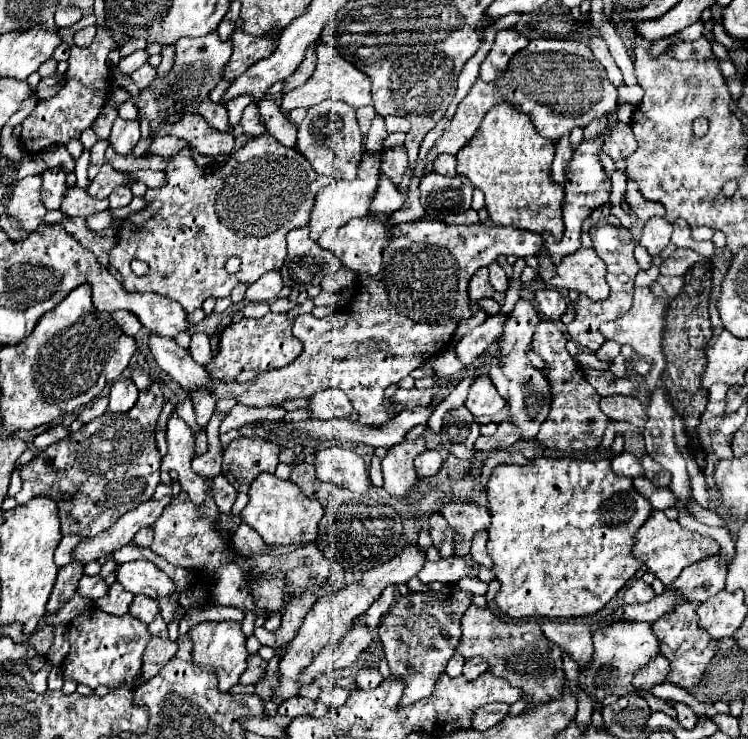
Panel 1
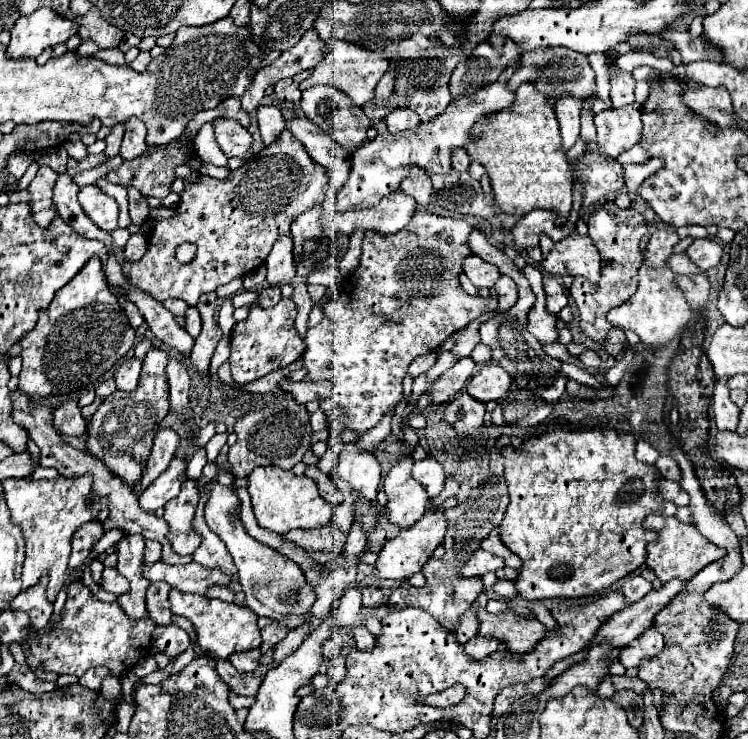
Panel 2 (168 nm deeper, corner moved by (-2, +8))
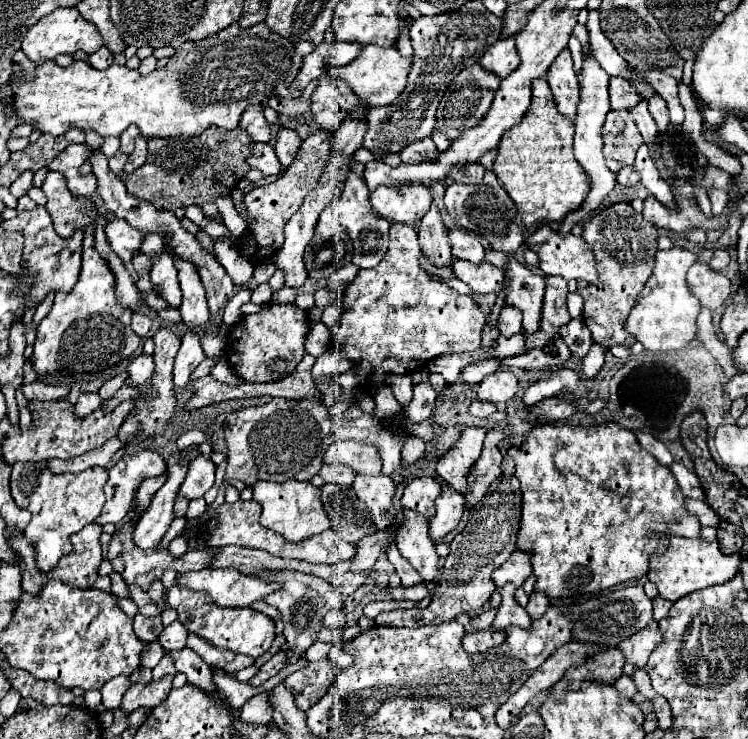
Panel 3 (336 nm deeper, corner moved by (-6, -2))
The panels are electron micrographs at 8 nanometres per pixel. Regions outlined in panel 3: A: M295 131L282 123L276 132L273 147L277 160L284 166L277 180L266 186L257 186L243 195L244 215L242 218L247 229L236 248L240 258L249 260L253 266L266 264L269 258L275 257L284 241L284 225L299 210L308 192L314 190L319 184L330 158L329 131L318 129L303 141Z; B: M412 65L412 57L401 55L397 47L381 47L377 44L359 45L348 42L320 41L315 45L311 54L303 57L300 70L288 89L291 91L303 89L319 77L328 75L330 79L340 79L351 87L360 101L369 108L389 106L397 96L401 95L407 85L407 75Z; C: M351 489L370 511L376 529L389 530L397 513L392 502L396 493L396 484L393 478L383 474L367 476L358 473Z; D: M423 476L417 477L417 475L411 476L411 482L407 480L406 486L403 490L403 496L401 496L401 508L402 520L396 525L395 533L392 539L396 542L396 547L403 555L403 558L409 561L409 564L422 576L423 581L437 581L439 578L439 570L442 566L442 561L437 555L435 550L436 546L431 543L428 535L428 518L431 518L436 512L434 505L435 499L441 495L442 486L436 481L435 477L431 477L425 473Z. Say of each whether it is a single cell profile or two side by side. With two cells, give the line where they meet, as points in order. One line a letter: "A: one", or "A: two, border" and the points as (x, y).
A: two, border (301, 140), (291, 163), (284, 168)
B: two, border (362, 45), (351, 61), (343, 65), (331, 67), (327, 73)
C: one
D: two, border (403, 507), (406, 506), (412, 510), (419, 511), (427, 518)

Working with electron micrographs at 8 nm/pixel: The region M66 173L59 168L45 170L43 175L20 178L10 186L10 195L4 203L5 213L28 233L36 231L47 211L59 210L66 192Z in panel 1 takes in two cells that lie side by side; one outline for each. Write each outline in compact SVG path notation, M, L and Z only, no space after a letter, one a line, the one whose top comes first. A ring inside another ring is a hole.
M59 168L45 170L42 175L40 196L47 211L59 210L66 192L66 173Z
M42 175L20 178L10 186L10 195L4 203L5 213L20 224L28 233L36 231L47 213L40 196Z

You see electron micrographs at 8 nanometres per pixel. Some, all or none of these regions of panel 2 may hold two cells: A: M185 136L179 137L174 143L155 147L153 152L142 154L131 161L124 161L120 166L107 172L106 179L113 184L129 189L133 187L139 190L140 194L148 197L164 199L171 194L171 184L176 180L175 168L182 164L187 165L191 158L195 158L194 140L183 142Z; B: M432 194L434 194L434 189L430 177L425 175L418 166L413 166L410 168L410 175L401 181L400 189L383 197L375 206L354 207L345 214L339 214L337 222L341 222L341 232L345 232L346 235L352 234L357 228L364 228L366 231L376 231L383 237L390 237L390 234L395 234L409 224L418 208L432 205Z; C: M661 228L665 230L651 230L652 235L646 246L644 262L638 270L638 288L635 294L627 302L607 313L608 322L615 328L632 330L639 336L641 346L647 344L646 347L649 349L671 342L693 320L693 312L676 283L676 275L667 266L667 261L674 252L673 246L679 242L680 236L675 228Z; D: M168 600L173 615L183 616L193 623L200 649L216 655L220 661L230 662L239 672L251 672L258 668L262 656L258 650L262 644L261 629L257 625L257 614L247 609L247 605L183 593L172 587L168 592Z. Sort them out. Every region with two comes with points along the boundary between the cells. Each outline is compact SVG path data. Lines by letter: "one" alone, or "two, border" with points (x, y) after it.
A: one
B: two, border (399, 189), (410, 195), (419, 207)
C: one
D: two, border (257, 649), (245, 649), (234, 652), (228, 660)

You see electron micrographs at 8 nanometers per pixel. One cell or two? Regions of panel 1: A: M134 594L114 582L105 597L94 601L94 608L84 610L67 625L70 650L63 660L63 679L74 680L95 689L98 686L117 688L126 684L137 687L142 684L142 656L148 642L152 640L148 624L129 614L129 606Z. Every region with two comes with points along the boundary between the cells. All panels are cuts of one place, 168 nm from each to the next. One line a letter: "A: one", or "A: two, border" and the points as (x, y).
A: two, border (94, 606), (114, 615), (128, 613)

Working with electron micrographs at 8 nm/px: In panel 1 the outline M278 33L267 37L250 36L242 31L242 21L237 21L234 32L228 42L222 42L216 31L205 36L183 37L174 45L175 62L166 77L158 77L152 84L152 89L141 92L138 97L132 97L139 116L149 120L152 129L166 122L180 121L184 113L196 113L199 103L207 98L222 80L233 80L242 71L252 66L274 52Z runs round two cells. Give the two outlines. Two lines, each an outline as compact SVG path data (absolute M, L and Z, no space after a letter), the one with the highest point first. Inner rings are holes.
M237 21L234 32L230 38L232 54L229 62L224 66L222 80L233 80L242 74L242 71L252 66L274 52L278 40L278 33L267 37L250 36L242 31L242 21Z
M216 31L205 36L180 38L174 46L175 62L166 77L158 77L152 89L131 98L137 108L137 118L145 116L152 129L160 127L164 121L180 121L184 113L196 113L202 99L222 81L224 66L232 54L232 42L222 42Z

